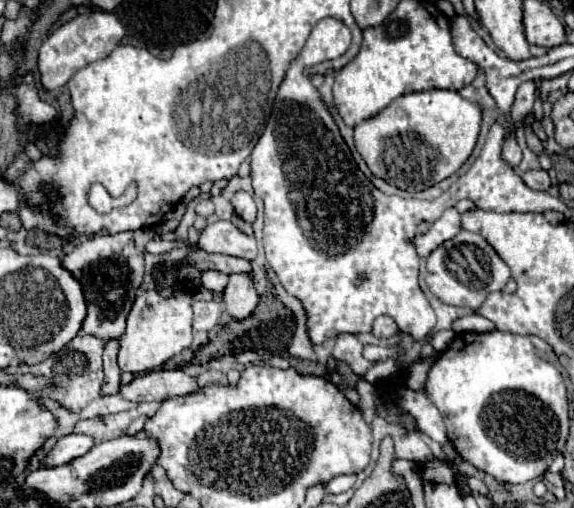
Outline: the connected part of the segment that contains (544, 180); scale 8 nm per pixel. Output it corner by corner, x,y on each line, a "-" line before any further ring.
530,169
522,173
522,181
534,189
534,191
548,191
550,189
550,177
544,169

